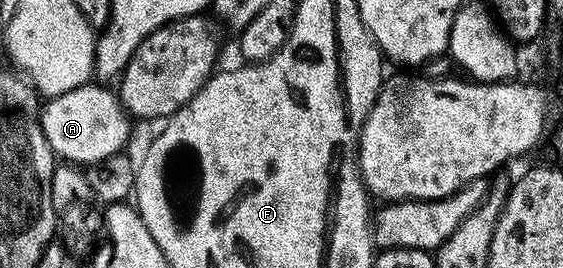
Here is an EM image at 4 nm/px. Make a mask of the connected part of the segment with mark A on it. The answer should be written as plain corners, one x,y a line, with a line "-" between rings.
107,85
79,86
43,103
38,115
40,127
57,159
68,164
91,164
106,160
125,149
133,123
119,97
104,86

